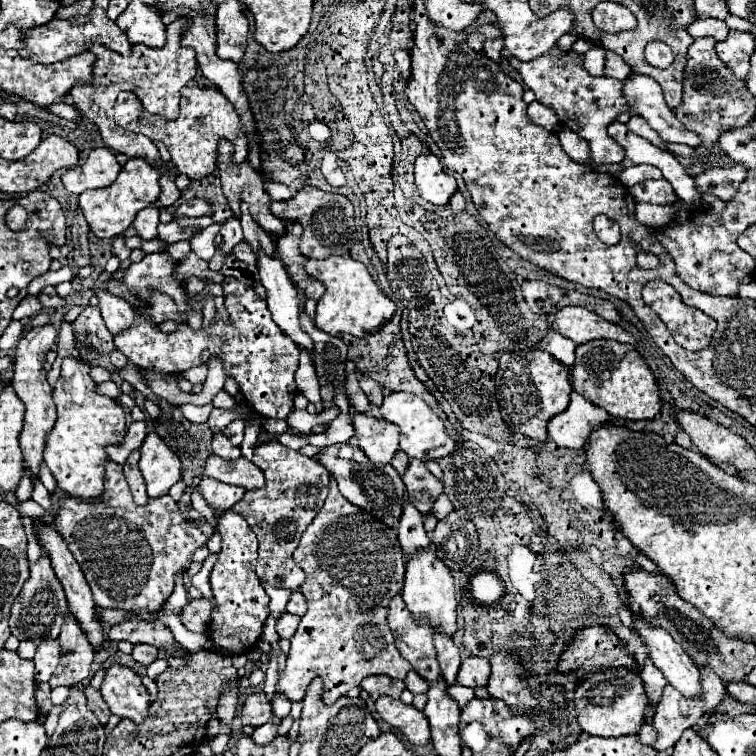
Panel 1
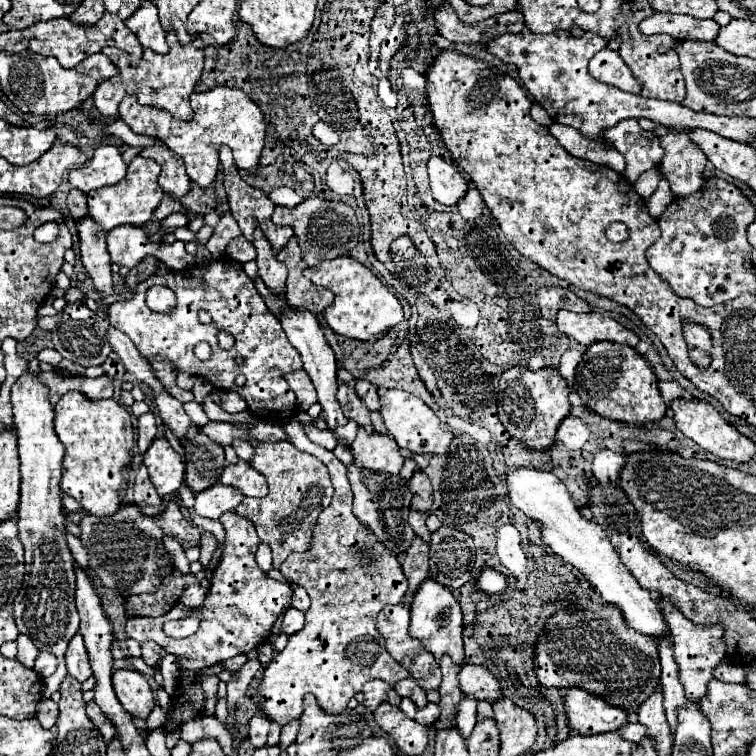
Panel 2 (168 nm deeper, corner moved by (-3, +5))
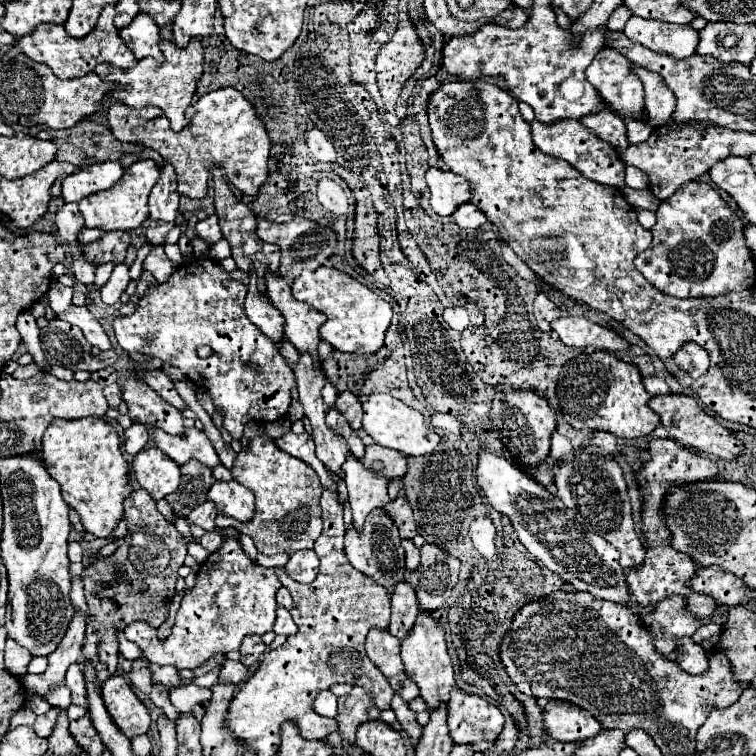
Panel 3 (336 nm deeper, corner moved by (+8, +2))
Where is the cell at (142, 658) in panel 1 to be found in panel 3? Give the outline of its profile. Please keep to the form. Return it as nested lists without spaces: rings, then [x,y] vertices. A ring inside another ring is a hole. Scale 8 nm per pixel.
[[[133,660],[133,668],[129,672],[129,680],[145,694],[151,692],[151,670],[145,666],[145,660]]]

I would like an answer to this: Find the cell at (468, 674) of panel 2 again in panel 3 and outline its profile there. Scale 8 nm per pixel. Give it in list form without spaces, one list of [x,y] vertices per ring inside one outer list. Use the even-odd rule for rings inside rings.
[[[459,688],[449,700],[449,734],[455,744],[473,744],[475,752],[487,752],[503,730],[503,714],[487,698],[471,696]]]

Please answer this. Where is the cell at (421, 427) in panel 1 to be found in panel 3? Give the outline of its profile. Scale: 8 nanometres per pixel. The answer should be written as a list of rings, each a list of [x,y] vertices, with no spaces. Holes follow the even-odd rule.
[[[371,394],[363,404],[363,430],[375,440],[375,444],[381,444],[385,448],[397,450],[403,456],[425,456],[435,450],[439,444],[439,436],[431,432],[425,424],[425,418],[421,412],[405,406],[401,400],[389,396],[389,394]]]

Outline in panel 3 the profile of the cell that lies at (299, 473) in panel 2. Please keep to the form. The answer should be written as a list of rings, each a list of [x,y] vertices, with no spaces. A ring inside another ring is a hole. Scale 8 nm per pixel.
[[[255,436],[249,442],[251,442],[249,450],[237,454],[231,474],[237,482],[253,490],[255,506],[257,506],[255,516],[251,522],[245,524],[231,520],[227,516],[219,516],[215,520],[217,526],[221,528],[235,526],[241,534],[251,536],[257,550],[267,556],[281,552],[293,554],[297,550],[313,548],[323,528],[321,506],[319,506],[323,488],[319,484],[319,476],[305,462],[279,450],[269,436]]]

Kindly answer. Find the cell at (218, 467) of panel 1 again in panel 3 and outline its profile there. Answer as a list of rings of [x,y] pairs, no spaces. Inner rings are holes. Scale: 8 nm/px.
[[[215,482],[209,490],[209,500],[215,504],[217,514],[231,516],[239,522],[249,522],[255,512],[255,496],[243,484],[231,482]]]

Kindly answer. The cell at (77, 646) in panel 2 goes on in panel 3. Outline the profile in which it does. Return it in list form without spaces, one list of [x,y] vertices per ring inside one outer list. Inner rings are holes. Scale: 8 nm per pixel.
[[[73,664],[69,666],[67,670],[67,686],[71,688],[71,704],[75,706],[83,706],[87,710],[87,704],[85,704],[85,678],[81,674],[81,668],[79,664]]]

